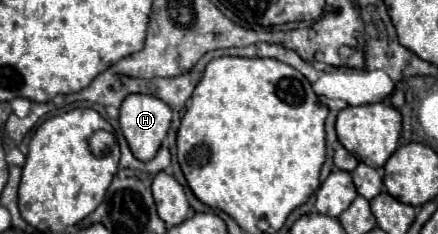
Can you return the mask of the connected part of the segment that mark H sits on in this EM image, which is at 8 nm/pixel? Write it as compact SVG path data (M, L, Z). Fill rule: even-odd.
M128 95L120 107L122 133L140 161L150 161L172 123L172 109L152 95Z

